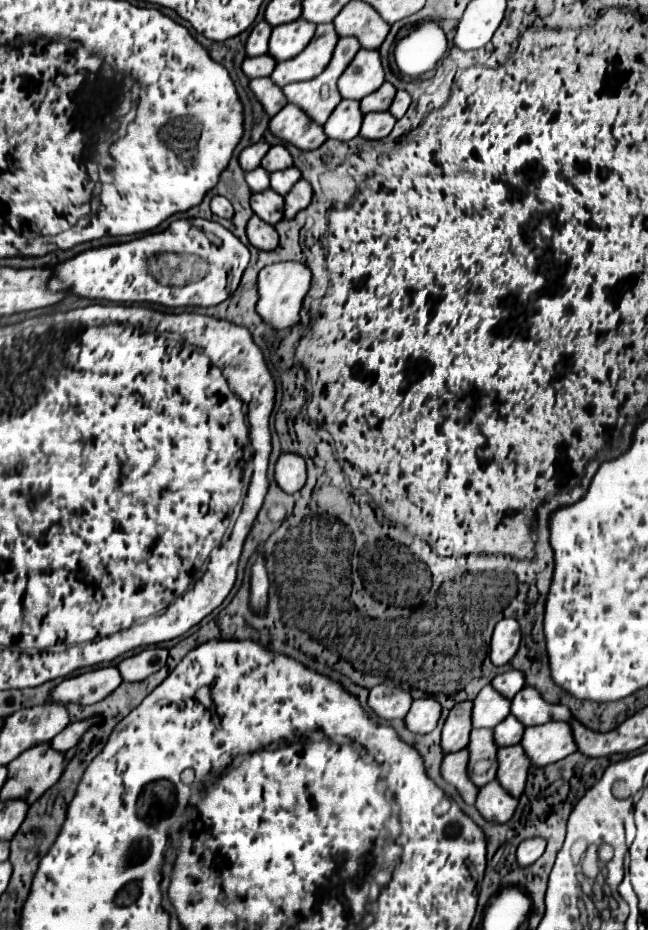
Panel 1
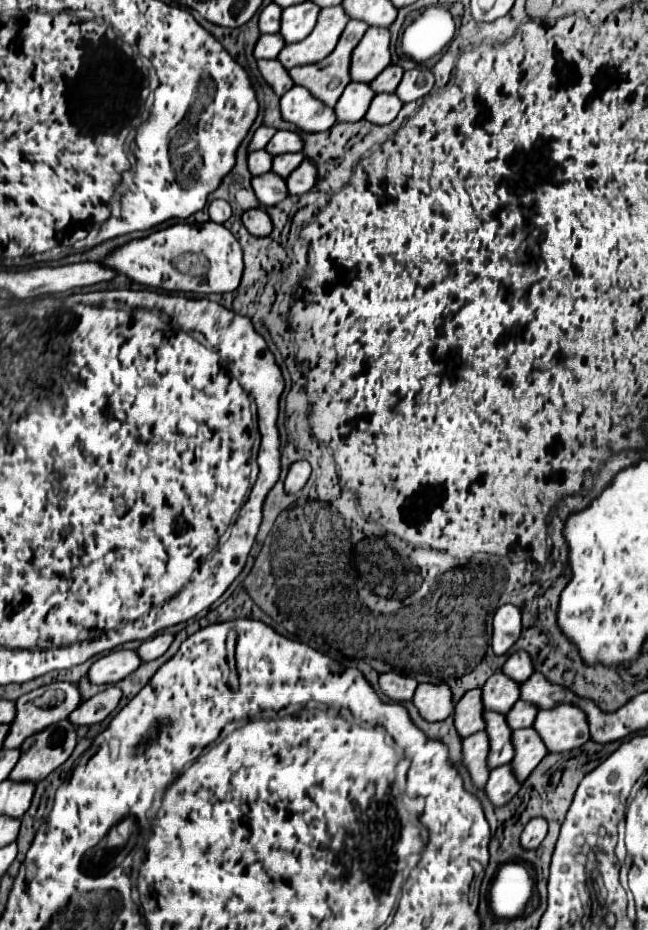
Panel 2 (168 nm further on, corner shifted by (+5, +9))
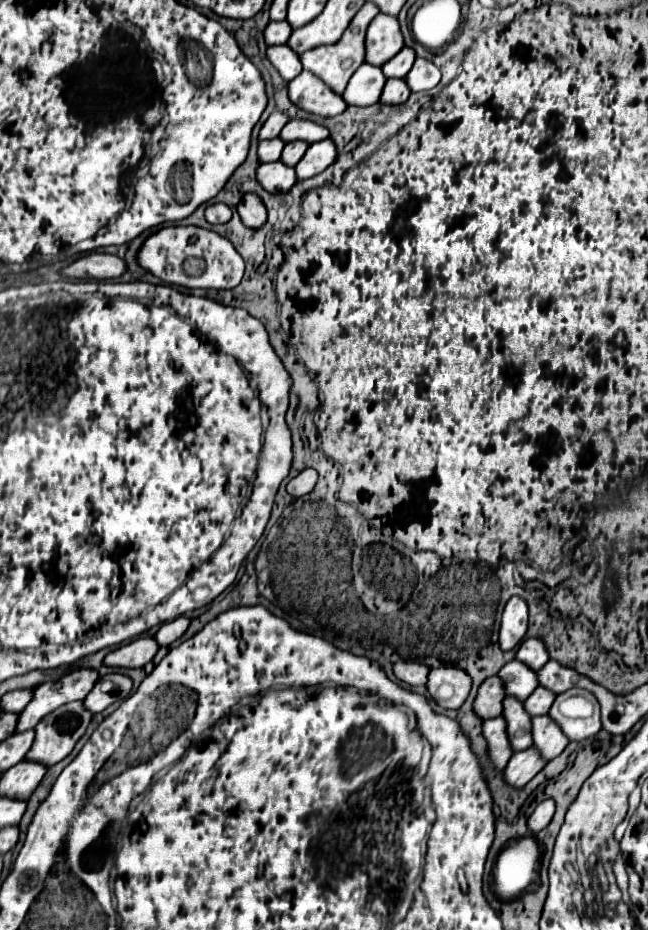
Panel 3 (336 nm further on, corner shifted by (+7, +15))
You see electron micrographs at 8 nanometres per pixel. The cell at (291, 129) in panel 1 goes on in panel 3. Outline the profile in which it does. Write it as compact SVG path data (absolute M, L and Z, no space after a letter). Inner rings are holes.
M311 71L299 73L291 83L289 83L289 97L291 101L307 111L315 113L321 117L333 117L341 115L347 109L347 103L343 95L333 93L317 75Z

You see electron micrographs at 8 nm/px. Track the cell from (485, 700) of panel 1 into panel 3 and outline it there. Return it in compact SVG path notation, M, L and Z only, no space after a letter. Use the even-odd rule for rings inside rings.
M521 661L507 663L499 671L499 677L505 681L507 695L517 697L519 701L525 701L525 697L529 697L539 687L537 673L531 667L527 667L525 663L521 663Z

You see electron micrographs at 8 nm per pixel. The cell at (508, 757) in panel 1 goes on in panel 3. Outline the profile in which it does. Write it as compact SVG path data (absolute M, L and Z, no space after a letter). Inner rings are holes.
M533 717L533 741L541 753L541 757L547 757L547 761L559 757L565 747L569 745L567 735L561 731L561 727L549 717Z

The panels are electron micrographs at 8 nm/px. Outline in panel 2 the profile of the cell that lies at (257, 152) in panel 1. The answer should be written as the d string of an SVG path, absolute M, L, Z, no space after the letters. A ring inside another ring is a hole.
M261 125L261 127L259 127L255 133L253 133L253 139L251 139L251 143L249 143L247 151L251 153L251 151L259 151L259 149L263 149L263 147L269 143L269 139L275 135L275 133L277 133L277 129Z

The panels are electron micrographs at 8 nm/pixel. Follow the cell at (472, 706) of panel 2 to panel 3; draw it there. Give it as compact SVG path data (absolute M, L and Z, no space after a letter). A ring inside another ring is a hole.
M495 675L495 677L489 677L487 681L483 681L483 685L479 687L473 709L481 719L499 717L503 713L503 699L505 699L505 685L503 685L501 677Z

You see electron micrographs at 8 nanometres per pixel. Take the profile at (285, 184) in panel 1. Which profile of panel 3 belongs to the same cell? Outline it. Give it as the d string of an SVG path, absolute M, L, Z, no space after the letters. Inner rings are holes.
M291 141L291 143L287 143L285 149L283 149L283 155L281 155L281 161L285 165L289 165L289 167L295 167L301 161L301 157L305 155L307 147L309 147L307 141Z

